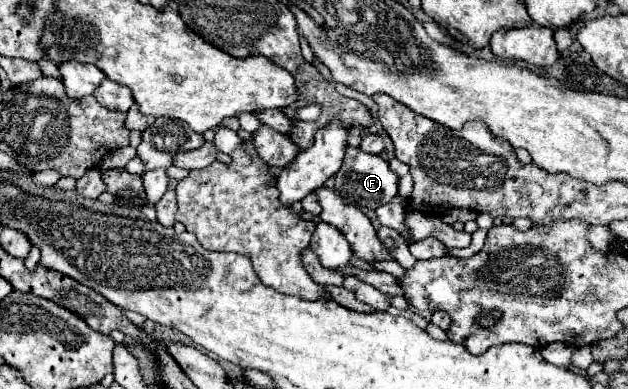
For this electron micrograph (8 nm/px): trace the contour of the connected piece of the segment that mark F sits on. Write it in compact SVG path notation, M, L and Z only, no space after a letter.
M349 146L349 150L345 152L343 166L335 174L335 190L345 202L375 210L377 206L387 204L397 194L397 174L389 170L389 164L381 156Z

